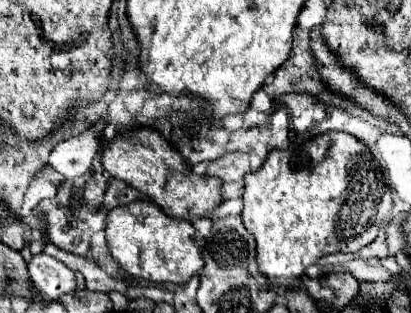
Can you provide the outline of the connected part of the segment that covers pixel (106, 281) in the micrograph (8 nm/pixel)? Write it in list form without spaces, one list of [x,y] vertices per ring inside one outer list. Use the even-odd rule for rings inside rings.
[[[42,237],[42,241],[44,241],[44,253],[46,255],[52,255],[52,257],[60,259],[62,263],[68,265],[68,269],[80,271],[84,275],[88,291],[102,291],[102,293],[112,293],[112,291],[126,292],[127,286],[120,279],[116,279],[116,277],[108,275],[106,271],[102,271],[96,261],[90,261],[90,259],[80,257],[80,255],[66,253],[66,251],[58,249],[56,245],[50,245],[50,241],[46,241],[46,237]]]

